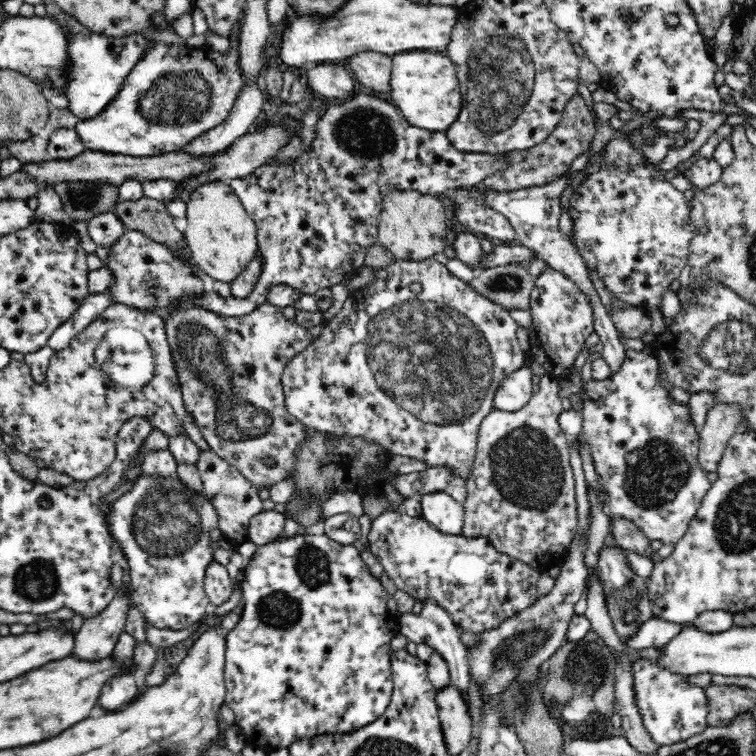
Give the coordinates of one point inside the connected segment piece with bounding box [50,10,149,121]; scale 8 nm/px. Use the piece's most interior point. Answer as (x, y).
(98, 65)

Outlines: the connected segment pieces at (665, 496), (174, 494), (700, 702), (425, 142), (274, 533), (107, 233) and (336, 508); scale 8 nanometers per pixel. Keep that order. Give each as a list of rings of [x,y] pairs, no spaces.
[[[626,348],[624,360],[613,376],[600,382],[591,379],[582,384],[581,395],[581,431],[598,475],[603,511],[609,518],[622,518],[634,523],[651,541],[660,540],[662,546],[655,552],[653,562],[661,561],[670,556],[675,544],[684,536],[704,495],[712,486],[698,461],[699,432],[690,419],[690,405],[676,403],[668,397],[668,389],[658,381],[658,360],[648,349],[635,352]]]
[[[143,473],[141,476],[138,476],[138,480],[131,490],[121,495],[118,499],[111,503],[111,509],[106,516],[106,525],[108,525],[108,531],[110,535],[118,541],[122,553],[124,553],[124,558],[127,564],[127,574],[128,581],[131,590],[131,599],[136,605],[136,608],[142,613],[142,616],[146,619],[146,623],[150,626],[155,626],[156,628],[162,628],[162,630],[184,630],[184,628],[190,628],[192,624],[204,620],[209,611],[212,611],[214,606],[210,603],[210,598],[206,595],[205,584],[205,572],[206,568],[209,567],[210,561],[213,558],[214,550],[210,546],[210,539],[207,534],[212,529],[217,528],[217,512],[215,508],[211,505],[211,502],[207,499],[206,496],[200,496],[191,490],[184,487],[184,483],[178,479],[178,476],[170,476],[170,478],[158,478],[152,477],[150,474]]]
[[[638,658],[632,663],[634,697],[642,723],[656,745],[669,746],[703,732],[708,724],[708,699],[705,690],[692,685],[685,674],[670,672],[655,662]]]
[[[365,93],[354,94],[344,101],[326,103],[317,121],[312,144],[302,146],[302,149],[302,154],[290,164],[270,161],[248,176],[232,179],[229,185],[257,226],[262,274],[248,298],[238,299],[232,295],[224,298],[213,291],[202,292],[198,296],[190,296],[194,306],[221,316],[237,317],[264,304],[268,290],[275,285],[296,287],[302,294],[309,295],[314,295],[320,288],[331,288],[348,280],[362,268],[368,248],[378,243],[382,200],[389,192],[414,190],[439,196],[451,189],[475,187],[494,172],[502,172],[510,166],[506,155],[456,150],[446,138],[446,133],[412,126],[390,101]]]
[[[265,510],[255,514],[249,522],[249,540],[257,546],[262,546],[280,538],[286,519],[285,513],[275,510]]]
[[[114,211],[106,212],[87,222],[88,235],[96,247],[109,249],[114,246],[126,231],[125,224]]]
[[[334,492],[329,496],[327,500],[324,501],[321,507],[321,514],[319,519],[314,526],[306,528],[305,533],[314,534],[314,535],[323,535],[325,530],[323,528],[323,522],[339,513],[350,513],[355,518],[359,518],[363,512],[362,504],[362,494],[358,492]]]

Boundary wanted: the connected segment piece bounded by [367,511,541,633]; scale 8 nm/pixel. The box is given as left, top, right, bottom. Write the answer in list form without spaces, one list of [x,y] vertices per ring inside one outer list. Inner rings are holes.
[[[386,511],[372,522],[367,539],[369,548],[384,567],[384,571],[394,581],[397,590],[403,590],[417,602],[431,600],[450,614],[457,627],[474,633],[494,630],[504,620],[516,616],[534,604],[538,597],[536,582],[540,569],[514,560],[507,554],[500,554],[484,537],[466,538],[461,534],[446,534],[428,524],[421,515],[409,516],[403,511]]]

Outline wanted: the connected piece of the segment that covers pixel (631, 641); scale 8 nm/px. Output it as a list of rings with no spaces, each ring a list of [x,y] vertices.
[[[653,614],[636,629],[632,636],[627,639],[622,638],[623,646],[634,651],[642,648],[661,649],[679,633],[681,628],[682,624],[668,622]]]

